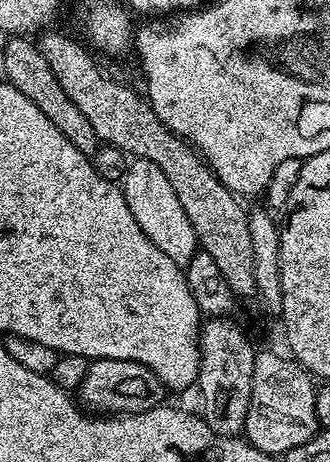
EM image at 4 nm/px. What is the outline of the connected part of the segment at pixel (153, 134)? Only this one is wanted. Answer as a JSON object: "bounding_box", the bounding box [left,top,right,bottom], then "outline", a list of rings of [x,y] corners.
{"bounding_box":[37,30,254,300],"outline":[[[44,30],[38,36],[37,46],[45,61],[49,61],[57,85],[65,89],[65,97],[69,97],[89,120],[89,125],[93,125],[100,144],[115,147],[127,157],[153,161],[153,165],[165,173],[169,185],[173,185],[173,193],[177,193],[177,201],[181,201],[181,209],[185,209],[185,217],[189,217],[189,225],[193,225],[198,246],[213,257],[213,265],[221,269],[221,277],[225,277],[232,296],[254,300],[253,241],[249,238],[248,208],[239,204],[242,202],[235,192],[215,176],[203,156],[186,139],[178,138],[160,121],[140,92],[138,95],[133,88],[107,79],[106,73],[95,64],[96,56],[82,42],[79,44],[55,30]]]}

